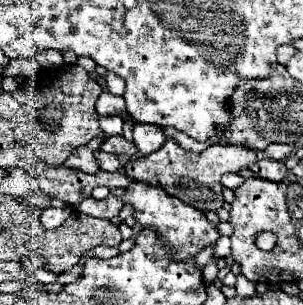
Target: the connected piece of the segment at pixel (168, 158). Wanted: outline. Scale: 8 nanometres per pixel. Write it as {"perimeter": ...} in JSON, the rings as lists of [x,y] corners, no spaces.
{"perimeter":[[[169,139],[157,153],[131,159],[125,165],[125,175],[133,181],[145,181],[151,185],[155,183],[201,211],[217,211],[225,203],[221,177],[225,173],[239,173],[247,169],[249,163],[255,163],[255,151],[243,145],[211,145],[201,153],[191,153],[185,151],[175,139]]]}

